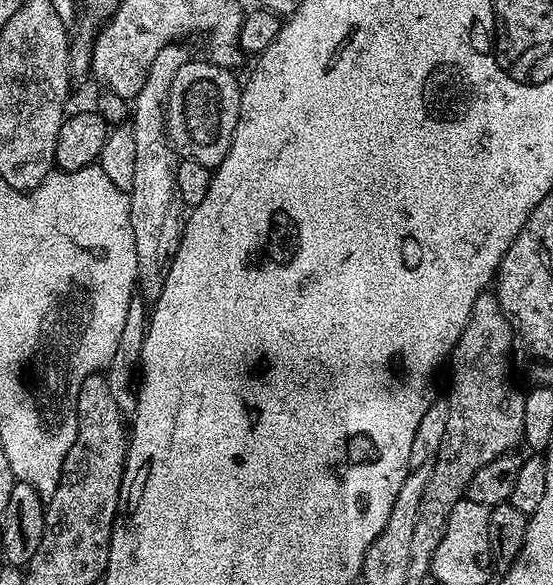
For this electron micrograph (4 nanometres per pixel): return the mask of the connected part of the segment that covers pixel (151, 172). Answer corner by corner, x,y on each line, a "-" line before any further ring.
177,41
169,42
162,46
160,52
152,60
152,64
146,73
144,84
140,92
132,100
134,111
130,114
130,131
128,137
134,148
134,172
130,179
128,193
130,196
130,219
132,220
132,234
136,244
136,260
138,261
138,285
141,297
147,303
153,304
164,292
164,282
168,280
168,268
178,251
178,245
182,239
182,228
184,225
184,207
180,200
180,188
176,186
176,168
179,164
178,153
174,151
174,145
166,135
166,105
172,88
172,80
176,72
186,62
191,61
192,54
185,50
185,45

